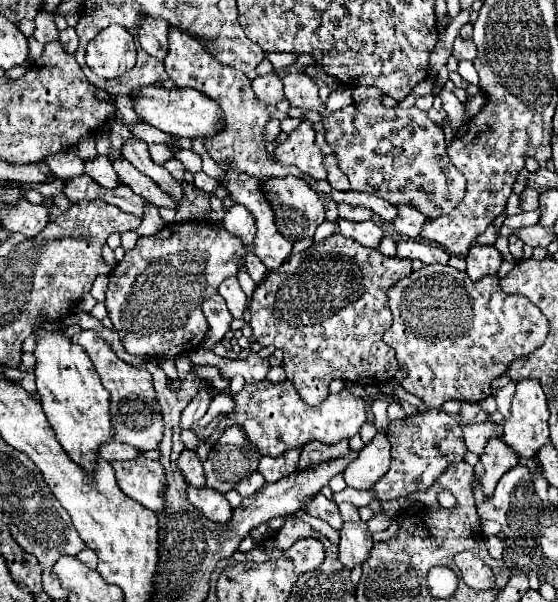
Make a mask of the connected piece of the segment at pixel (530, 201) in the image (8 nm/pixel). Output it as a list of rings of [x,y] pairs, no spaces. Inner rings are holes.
[[[525,188],[521,194],[521,210],[537,210],[539,206],[539,192],[533,188]]]

